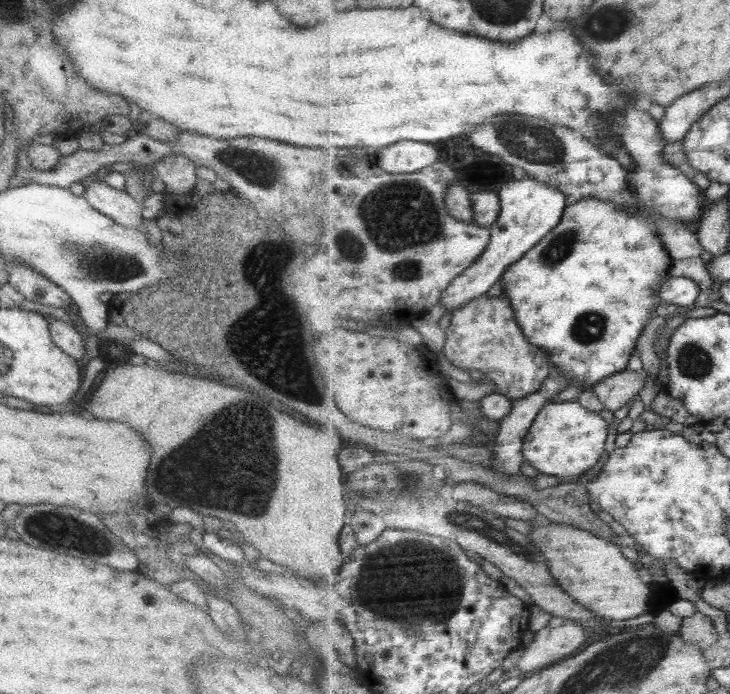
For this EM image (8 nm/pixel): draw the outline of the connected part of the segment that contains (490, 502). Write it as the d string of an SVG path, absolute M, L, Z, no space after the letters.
M474 481L461 482L450 493L456 500L472 503L481 507L483 511L497 513L503 518L516 518L532 522L534 518L541 516L534 504L520 500L518 496L510 496L492 490Z

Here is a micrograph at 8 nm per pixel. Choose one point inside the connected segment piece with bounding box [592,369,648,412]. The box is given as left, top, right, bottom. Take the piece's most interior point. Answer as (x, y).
(615, 392)

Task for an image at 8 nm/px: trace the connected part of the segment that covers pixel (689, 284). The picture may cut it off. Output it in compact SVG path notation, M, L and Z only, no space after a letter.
M672 277L660 288L662 303L670 304L673 307L692 306L698 302L702 294L700 284L686 277Z

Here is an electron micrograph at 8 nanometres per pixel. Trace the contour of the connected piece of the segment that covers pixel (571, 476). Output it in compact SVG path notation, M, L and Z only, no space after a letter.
M578 399L546 405L525 440L525 458L540 473L560 477L566 484L579 481L606 454L608 420Z

